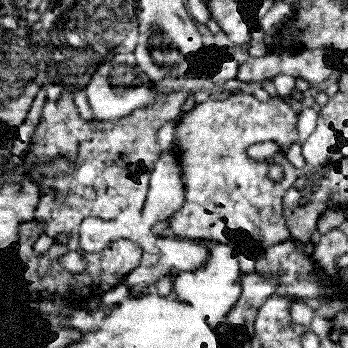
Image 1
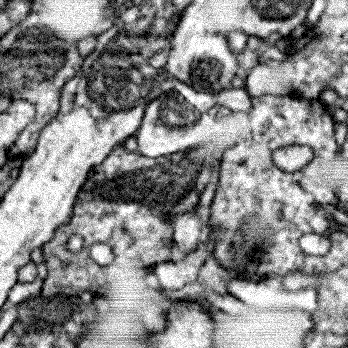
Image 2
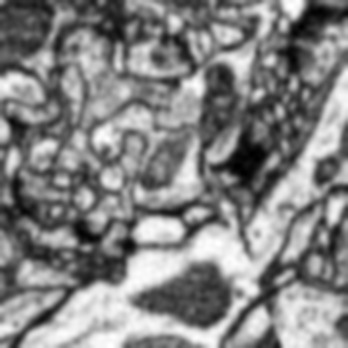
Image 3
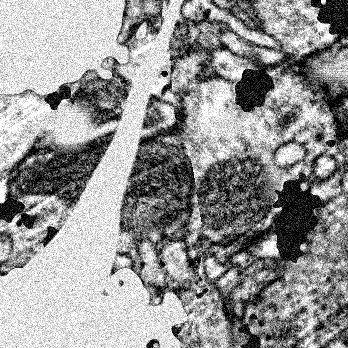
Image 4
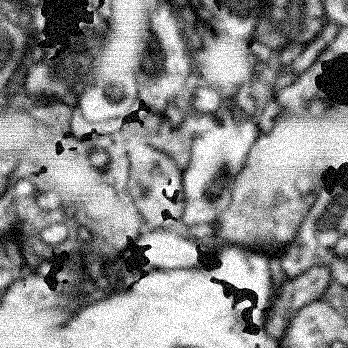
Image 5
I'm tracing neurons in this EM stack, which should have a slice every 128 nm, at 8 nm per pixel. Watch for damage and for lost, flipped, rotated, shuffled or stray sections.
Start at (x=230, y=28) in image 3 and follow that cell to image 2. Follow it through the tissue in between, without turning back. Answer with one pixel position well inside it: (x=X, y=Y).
(x=261, y=81)

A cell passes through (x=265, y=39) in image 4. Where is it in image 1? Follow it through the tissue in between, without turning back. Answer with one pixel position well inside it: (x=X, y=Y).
(x=200, y=11)

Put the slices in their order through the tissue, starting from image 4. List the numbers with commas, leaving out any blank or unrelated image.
4, 2, 1, 5, 3

